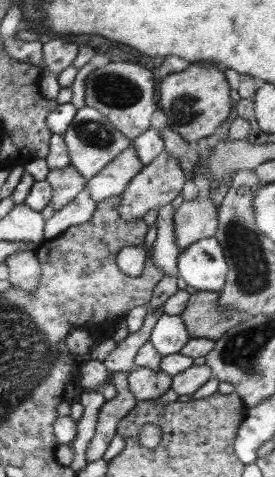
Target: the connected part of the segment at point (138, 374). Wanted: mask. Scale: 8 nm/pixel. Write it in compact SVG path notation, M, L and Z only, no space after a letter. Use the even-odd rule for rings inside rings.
M134 367L128 372L129 389L136 400L153 400L171 388L172 378L162 371L154 371L144 367Z

